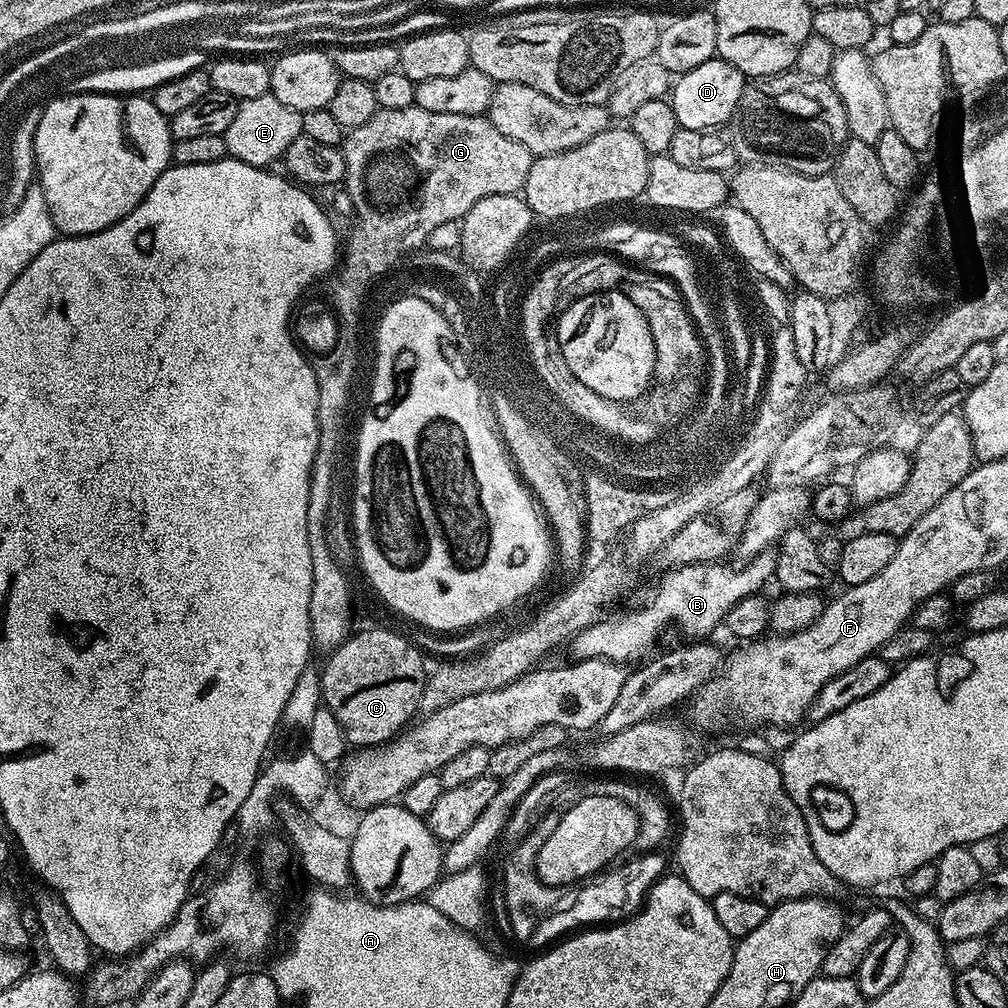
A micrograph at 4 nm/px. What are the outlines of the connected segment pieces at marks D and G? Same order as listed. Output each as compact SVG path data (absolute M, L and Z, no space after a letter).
M719 58L702 62L702 66L694 66L694 70L677 75L670 88L670 103L676 115L677 125L690 130L727 125L738 106L738 98L742 98L745 83L743 72L737 70L730 62Z
M415 106L406 110L386 110L385 108L377 110L374 118L370 118L370 122L365 122L364 125L351 129L345 135L342 151L346 158L346 174L342 188L348 193L352 203L354 220L360 223L360 233L356 236L356 244L352 244L346 249L346 256L352 260L352 264L364 264L364 268L368 268L368 272L378 273L380 273L380 268L391 269L397 262L402 261L408 253L425 247L430 233L438 226L442 226L442 222L463 220L465 214L470 210L470 206L474 206L474 202L482 202L482 198L486 198L490 194L519 193L523 189L526 174L530 172L530 166L534 159L532 153L526 150L526 146L522 146L522 142L514 142L514 138L506 138L506 134L494 130L487 115L434 114L430 110L422 110Z

